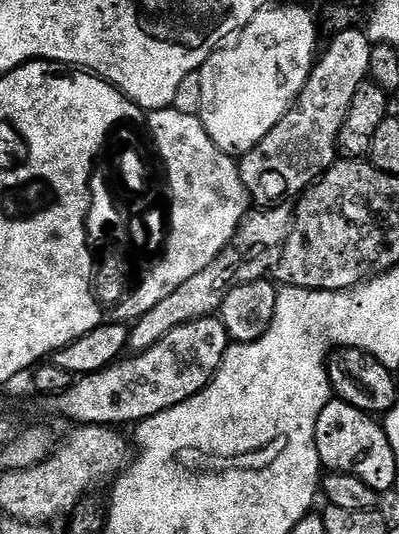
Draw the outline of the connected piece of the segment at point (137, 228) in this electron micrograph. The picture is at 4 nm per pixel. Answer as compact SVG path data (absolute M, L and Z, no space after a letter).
M172 109L152 112L149 116L149 130L152 137L157 141L156 145L151 145L147 141L145 143L143 141L125 141L123 135L121 135L121 121L125 121L127 117L129 117L129 112L121 119L114 120L113 124L110 124L109 130L106 131L105 136L102 136L102 141L98 144L97 151L94 151L93 159L90 160L89 178L86 184L89 194L85 208L84 231L85 248L89 253L90 262L89 280L100 289L102 294L104 292L121 293L125 289L124 300L114 309L113 315L118 319L118 321L116 320L118 324L132 325L147 313L151 313L151 309L155 309L155 305L159 305L159 301L171 297L171 293L175 293L175 289L179 289L179 285L191 281L191 277L195 277L195 273L203 273L203 269L207 269L207 265L211 265L211 261L215 261L221 256L222 251L232 243L240 223L245 220L245 216L251 207L251 200L249 190L243 183L238 160L234 156L228 155L209 136L200 115L179 113Z

